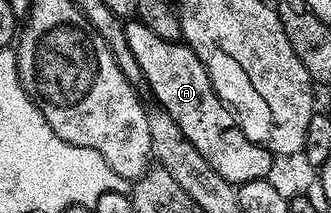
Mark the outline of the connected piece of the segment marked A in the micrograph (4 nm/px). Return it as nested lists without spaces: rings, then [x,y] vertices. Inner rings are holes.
[[[137,19],[128,20],[124,24],[124,29],[125,39],[129,41],[129,51],[133,51],[133,59],[137,59],[137,67],[141,67],[146,88],[151,88],[152,95],[159,100],[158,108],[173,117],[174,122],[185,133],[186,139],[189,139],[189,143],[193,143],[197,151],[205,155],[205,163],[209,163],[209,167],[213,167],[213,171],[217,171],[221,179],[225,179],[230,185],[236,187],[250,181],[261,181],[267,178],[273,154],[263,145],[253,143],[241,131],[241,127],[235,122],[234,113],[215,94],[213,83],[201,59],[197,59],[194,51],[182,40],[166,41],[161,39],[161,35],[153,35],[153,31],[149,31],[149,27],[145,27]]]

